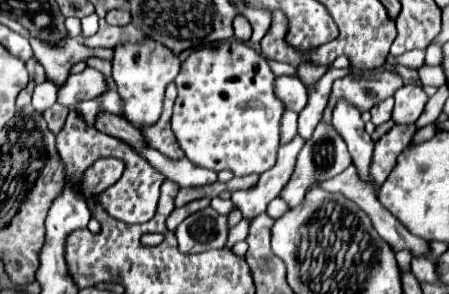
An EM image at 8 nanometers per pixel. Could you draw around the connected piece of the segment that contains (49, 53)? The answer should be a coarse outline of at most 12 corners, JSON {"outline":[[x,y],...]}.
{"outline":[[31,38],[47,78],[61,86],[69,68],[92,56],[111,61],[113,49],[89,48],[79,38],[55,46]]}

